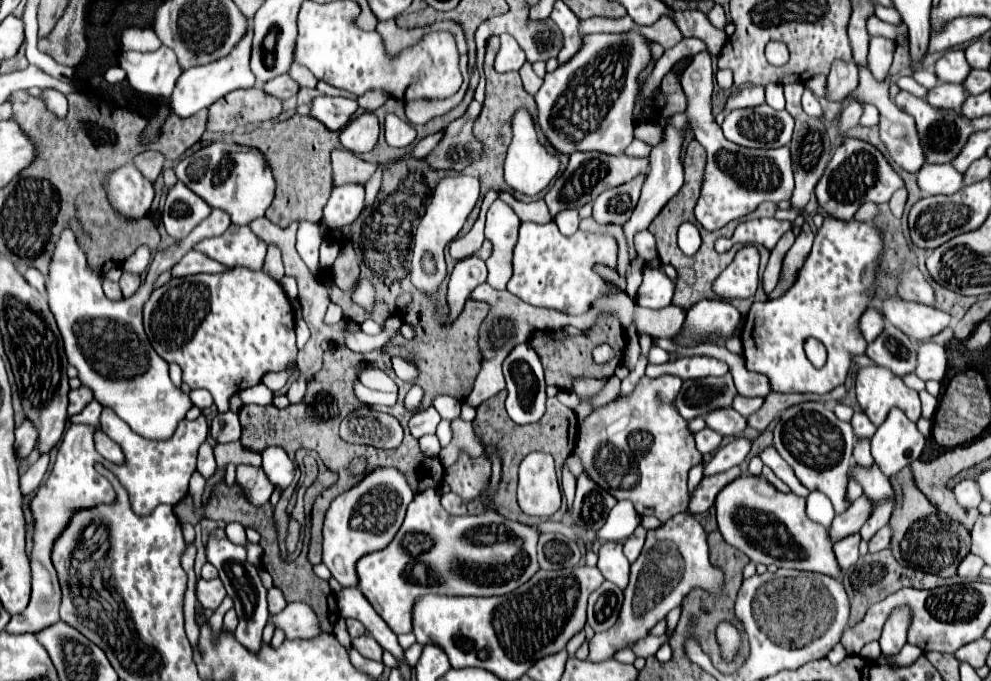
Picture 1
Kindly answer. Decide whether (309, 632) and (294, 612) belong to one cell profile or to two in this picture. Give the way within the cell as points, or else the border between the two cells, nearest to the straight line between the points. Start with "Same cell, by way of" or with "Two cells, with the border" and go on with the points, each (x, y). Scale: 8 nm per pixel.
Same cell, by way of (300, 619)

